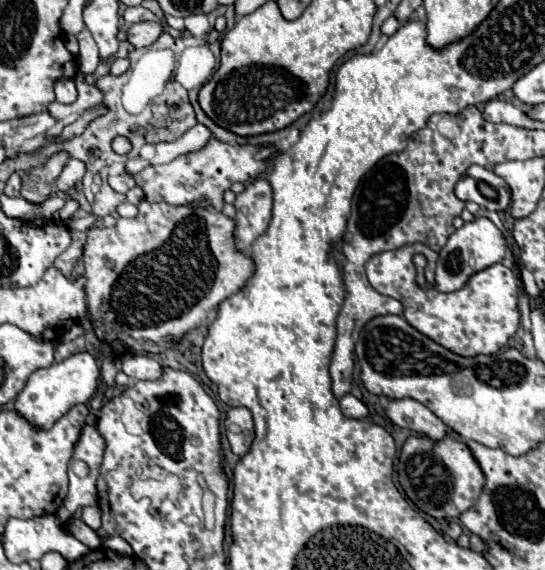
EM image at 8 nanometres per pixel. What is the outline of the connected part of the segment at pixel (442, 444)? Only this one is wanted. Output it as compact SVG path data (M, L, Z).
M452 432L444 440L430 440L426 436L410 436L404 442L398 460L398 476L408 498L432 518L456 518L472 508L484 486L484 472L476 464L472 450Z

